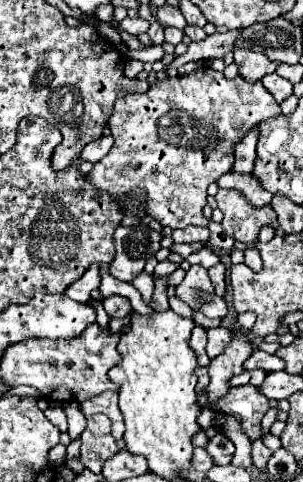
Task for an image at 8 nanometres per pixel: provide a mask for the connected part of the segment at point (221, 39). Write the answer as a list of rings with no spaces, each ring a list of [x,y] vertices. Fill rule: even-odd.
[[[240,28],[238,30],[230,30],[226,34],[212,34],[208,36],[206,40],[202,42],[192,42],[186,50],[186,54],[182,56],[176,56],[168,68],[180,68],[184,66],[186,62],[192,62],[192,60],[212,60],[212,58],[224,58],[226,52],[232,52],[234,50],[234,44],[236,40],[240,40]]]

